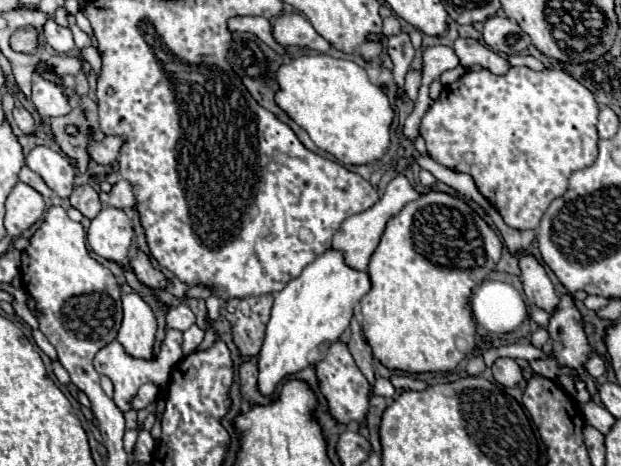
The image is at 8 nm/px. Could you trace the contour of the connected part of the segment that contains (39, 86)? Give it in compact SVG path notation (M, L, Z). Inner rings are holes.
M34 78L30 100L42 118L66 116L72 110L70 100L66 98L62 86L44 78Z

